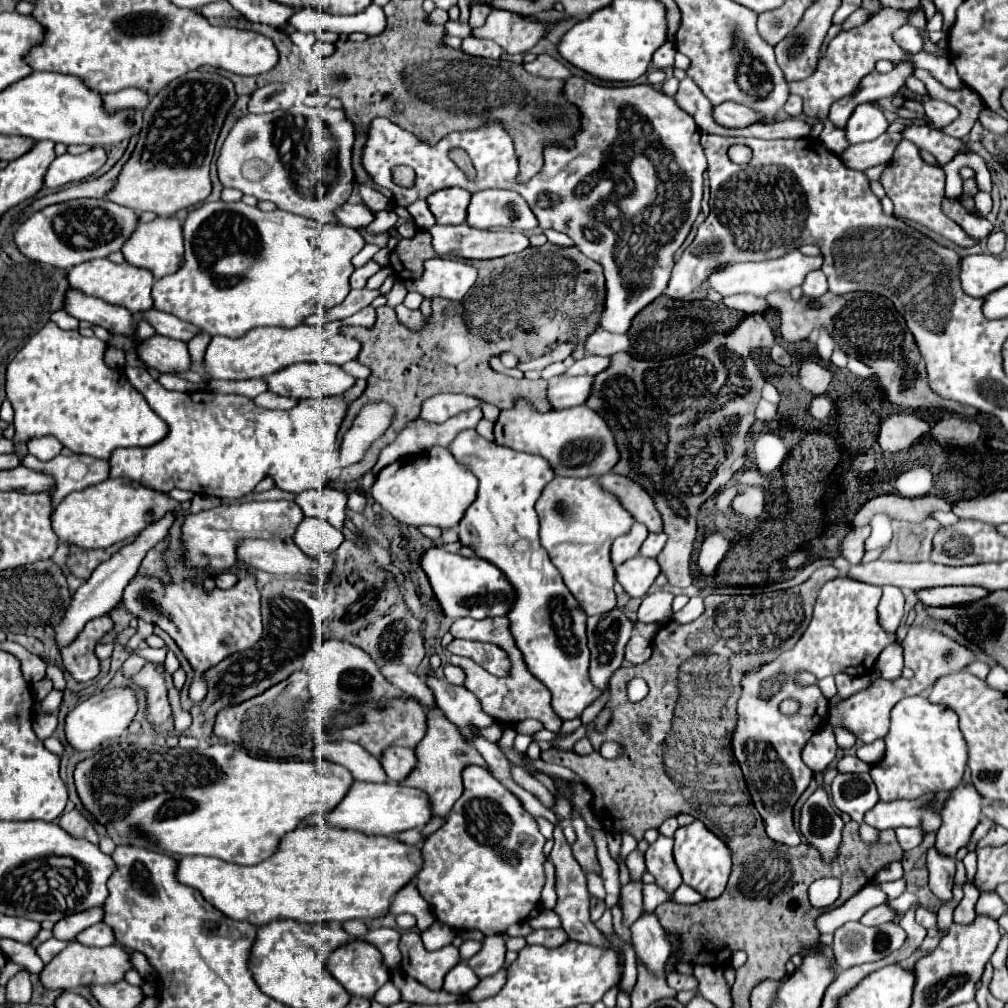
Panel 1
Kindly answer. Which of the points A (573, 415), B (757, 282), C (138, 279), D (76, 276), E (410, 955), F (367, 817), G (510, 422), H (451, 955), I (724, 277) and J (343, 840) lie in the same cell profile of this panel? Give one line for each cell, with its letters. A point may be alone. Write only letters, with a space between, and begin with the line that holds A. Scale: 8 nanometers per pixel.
A G
B I
C D
E H
F
J

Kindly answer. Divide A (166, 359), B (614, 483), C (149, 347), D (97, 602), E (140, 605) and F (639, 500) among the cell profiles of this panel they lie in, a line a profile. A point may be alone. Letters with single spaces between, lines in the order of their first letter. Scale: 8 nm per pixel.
A C
B F
D
E

